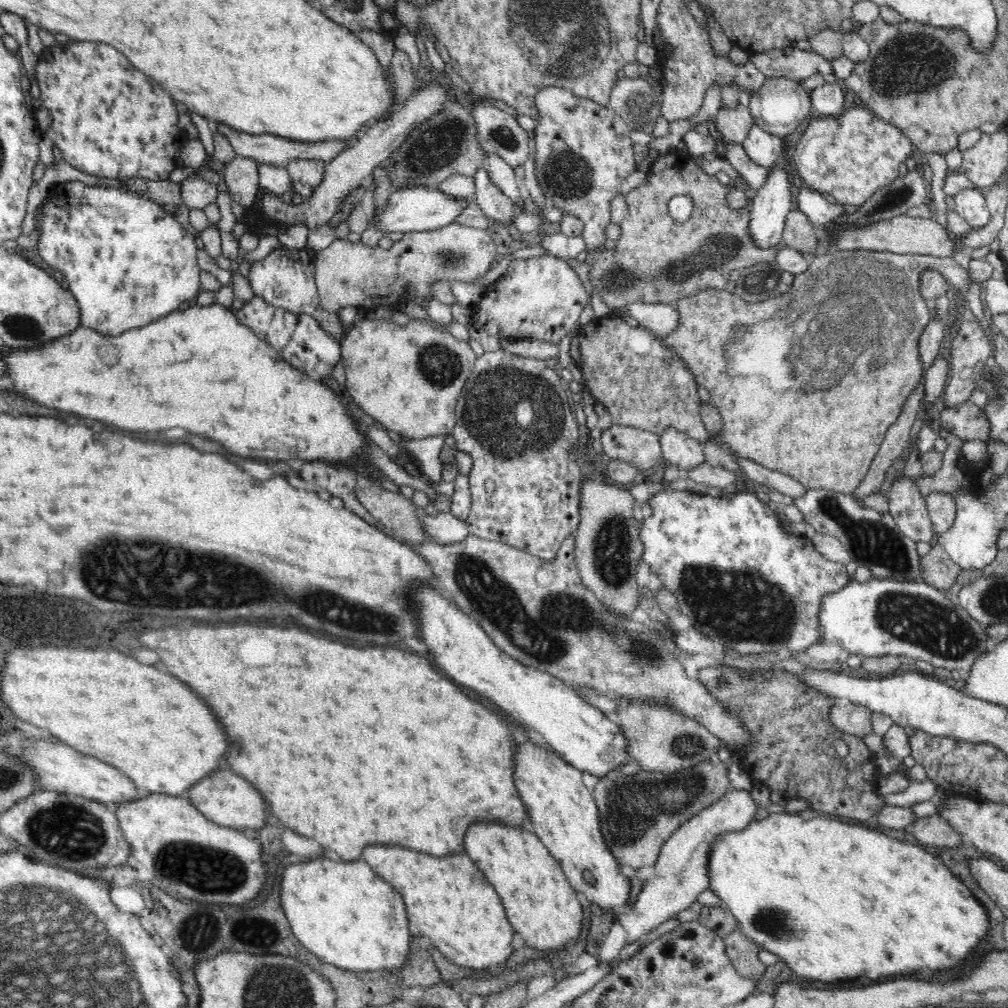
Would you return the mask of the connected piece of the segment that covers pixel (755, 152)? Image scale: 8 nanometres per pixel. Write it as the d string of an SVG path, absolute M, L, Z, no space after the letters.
M754 124L750 127L746 140L742 142L742 147L754 163L768 170L782 156L785 143L785 136L772 135Z

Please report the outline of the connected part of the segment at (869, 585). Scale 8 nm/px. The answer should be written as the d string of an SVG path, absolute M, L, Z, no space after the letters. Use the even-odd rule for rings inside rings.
M874 576L872 580L868 580L868 582L864 582L863 584L862 582L850 579L846 588L840 590L840 592L828 593L824 598L822 598L819 620L822 633L824 633L820 642L830 642L830 644L832 644L832 642L838 642L838 644L841 644L842 648L845 648L848 653L858 655L861 658L884 657L888 655L894 655L896 657L900 657L901 655L918 656L920 660L930 663L933 667L948 669L956 675L967 675L970 672L970 669L973 668L976 660L979 659L980 656L986 654L986 652L990 652L991 648L996 644L989 638L988 633L985 631L985 626L977 620L974 620L968 612L960 606L959 602L948 599L945 592L930 587L930 585L923 580L918 583L912 583L910 581L879 579Z

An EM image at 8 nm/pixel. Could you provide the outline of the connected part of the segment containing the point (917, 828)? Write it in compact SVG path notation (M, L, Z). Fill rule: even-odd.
M940 815L916 818L910 825L915 837L922 844L930 846L962 846L964 837Z

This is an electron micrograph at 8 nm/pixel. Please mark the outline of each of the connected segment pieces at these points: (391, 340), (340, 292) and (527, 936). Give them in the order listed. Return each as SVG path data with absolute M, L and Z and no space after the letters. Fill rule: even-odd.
M358 318L351 324L340 343L346 390L366 414L386 426L387 430L394 430L412 440L452 432L456 424L457 400L477 359L468 341L455 339L448 330L430 320L412 319L406 326L398 326L391 319Z
M453 223L426 231L404 233L401 241L396 241L388 250L381 247L372 248L366 244L352 243L345 238L335 238L325 249L316 251L314 260L314 283L320 297L321 305L330 311L339 311L342 307L357 307L372 310L378 306L404 305L409 300L421 304L432 295L430 284L434 280L448 280L449 282L471 282L494 265L499 256L495 244L486 230L472 228Z
M476 822L468 828L464 836L464 848L474 864L484 873L488 883L496 889L503 902L507 917L515 932L520 934L528 948L546 952L558 951L569 953L570 946L575 944L582 928L582 912L585 902L576 889L568 882L568 877L560 868L560 864L552 857L544 843L533 833L522 826L514 827L504 823Z

